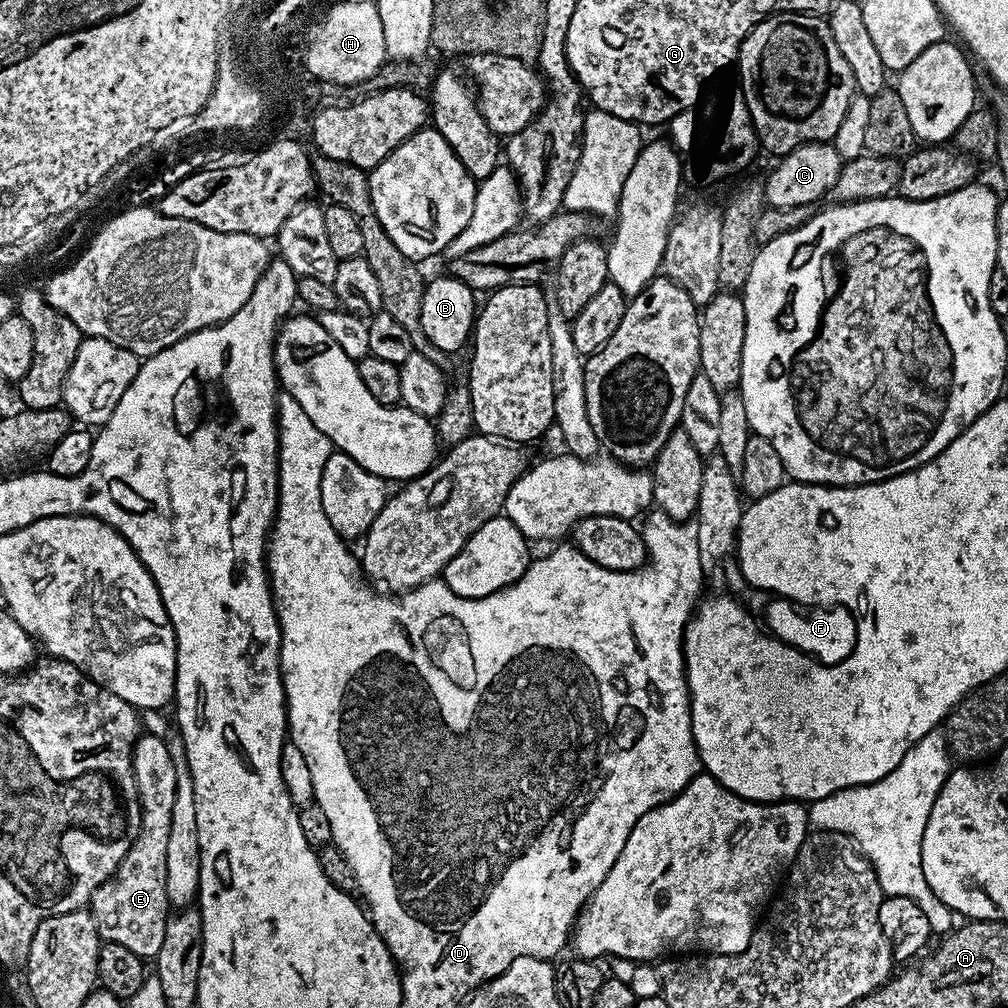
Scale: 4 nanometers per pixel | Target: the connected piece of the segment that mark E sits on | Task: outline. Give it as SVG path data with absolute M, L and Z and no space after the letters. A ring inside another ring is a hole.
M141 735L132 748L132 769L140 795L140 833L122 858L115 876L94 890L90 911L101 941L126 946L126 950L134 950L134 954L145 958L155 958L170 915L166 894L166 842L174 794L178 790L178 774L170 758L167 739L163 735Z

